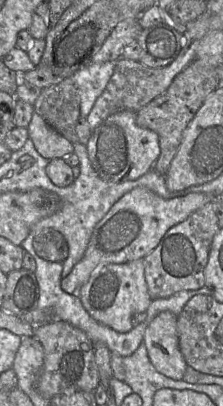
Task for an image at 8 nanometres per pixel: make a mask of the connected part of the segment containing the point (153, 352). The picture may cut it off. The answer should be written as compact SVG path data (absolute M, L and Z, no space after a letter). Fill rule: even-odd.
M169 311L158 314L148 325L143 342L159 373L173 380L183 380L187 363L179 348L177 316Z

